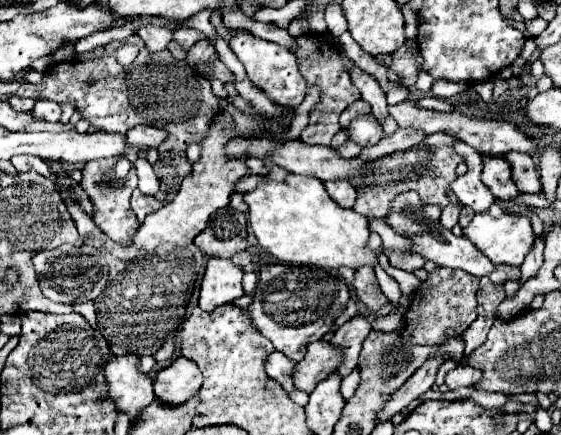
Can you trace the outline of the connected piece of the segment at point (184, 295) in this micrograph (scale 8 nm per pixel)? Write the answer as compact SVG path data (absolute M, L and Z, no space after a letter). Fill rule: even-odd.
M220 112L218 116L214 116L210 132L202 140L202 156L192 166L190 174L184 178L180 192L170 204L164 204L160 210L146 216L132 246L114 244L92 222L92 216L84 212L78 196L74 196L74 186L78 182L68 176L66 168L58 160L44 160L58 178L58 184L62 188L62 200L66 202L66 208L80 236L84 238L84 244L102 250L110 266L110 284L94 304L98 316L98 330L106 338L112 354L154 354L166 340L172 340L176 336L180 320L184 320L186 304L192 296L194 282L204 262L204 254L200 252L200 248L194 246L192 240L206 228L210 214L230 202L230 192L234 190L234 184L250 174L246 158L230 158L226 154L226 144L240 136L270 138L270 132L262 130L242 134L236 130L234 120L228 112Z

